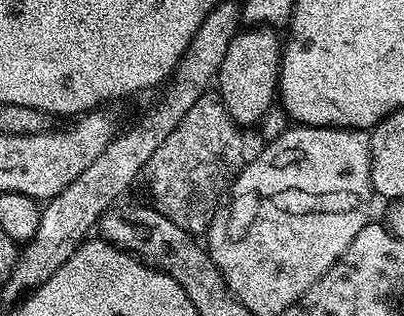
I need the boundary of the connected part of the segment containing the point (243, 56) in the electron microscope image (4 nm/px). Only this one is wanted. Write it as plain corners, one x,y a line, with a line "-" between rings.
251,26
238,29
227,48
227,56
219,68
215,79
215,88
221,93
221,99
242,128
256,127
267,112
275,105
277,77
281,75
281,51
283,38
272,26

